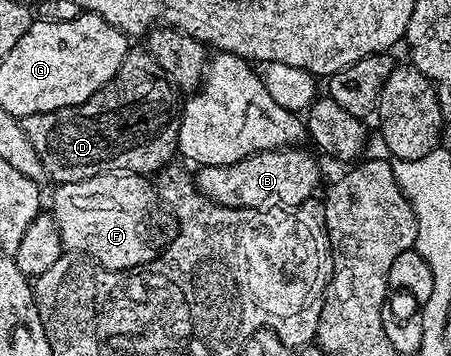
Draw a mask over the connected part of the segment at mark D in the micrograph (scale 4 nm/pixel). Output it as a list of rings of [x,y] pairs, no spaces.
[[[128,50],[121,69],[89,101],[79,107],[66,107],[49,113],[33,113],[22,116],[21,122],[29,145],[41,159],[43,174],[56,184],[82,181],[94,175],[112,173],[134,173],[146,176],[157,173],[172,162],[179,145],[179,112],[181,99],[170,79],[166,78],[159,64],[155,63],[146,50]]]

